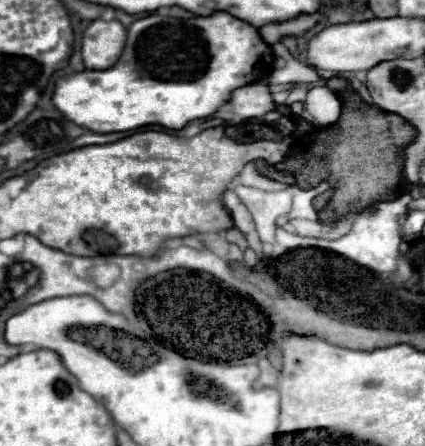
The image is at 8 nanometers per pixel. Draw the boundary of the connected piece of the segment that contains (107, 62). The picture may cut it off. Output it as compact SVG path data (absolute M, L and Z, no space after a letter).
M94 20L82 38L82 58L88 70L108 70L116 64L126 44L126 28L118 22Z

